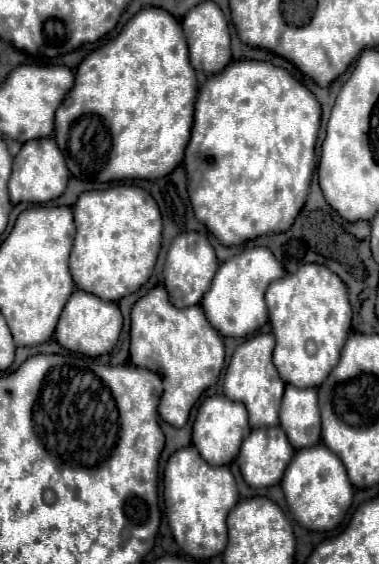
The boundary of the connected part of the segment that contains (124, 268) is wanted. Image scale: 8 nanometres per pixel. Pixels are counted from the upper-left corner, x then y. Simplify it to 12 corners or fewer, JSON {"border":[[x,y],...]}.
{"border":[[133,183],[83,192],[69,270],[105,302],[137,292],[161,214]]}

